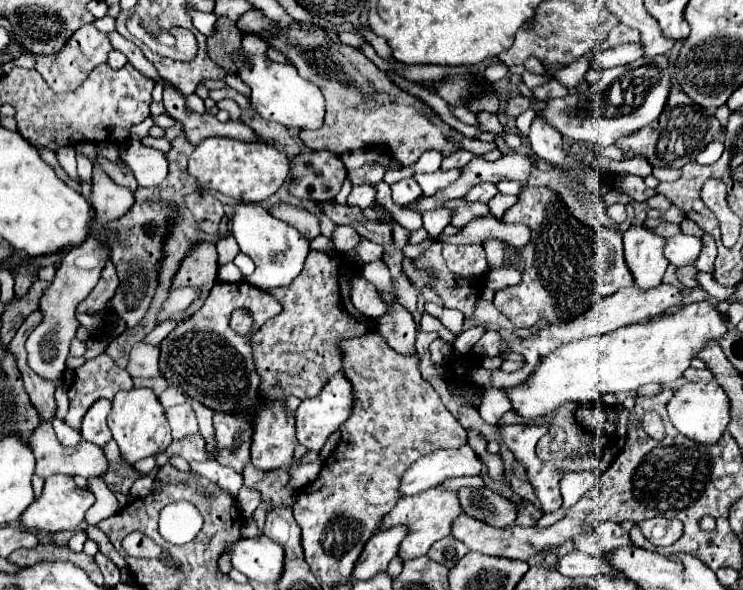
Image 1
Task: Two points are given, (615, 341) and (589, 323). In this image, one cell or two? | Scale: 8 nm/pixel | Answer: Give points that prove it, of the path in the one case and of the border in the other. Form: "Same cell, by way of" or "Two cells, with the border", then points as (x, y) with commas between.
Two cells, with the border (558, 348), (564, 344), (573, 343), (576, 340), (592, 336), (603, 336), (624, 326), (639, 324), (649, 320)

